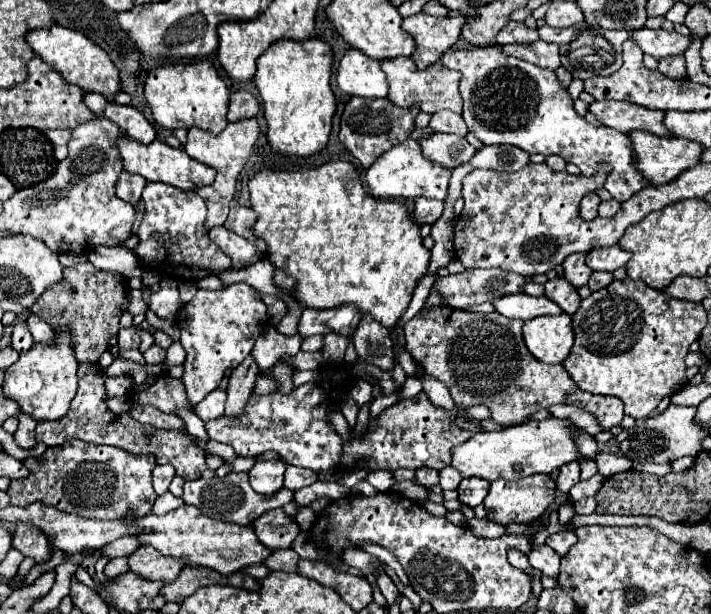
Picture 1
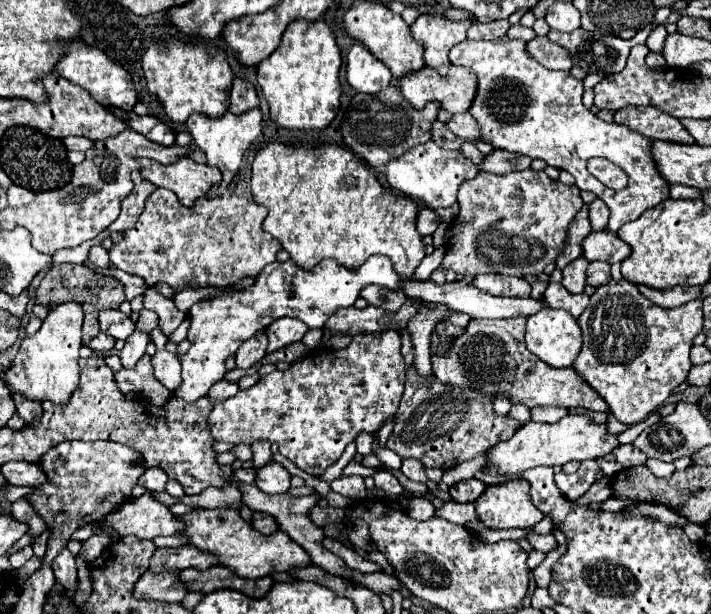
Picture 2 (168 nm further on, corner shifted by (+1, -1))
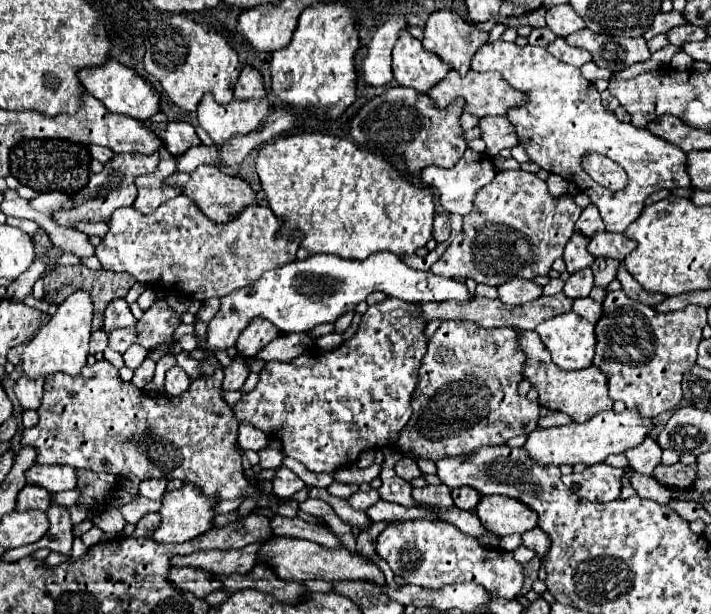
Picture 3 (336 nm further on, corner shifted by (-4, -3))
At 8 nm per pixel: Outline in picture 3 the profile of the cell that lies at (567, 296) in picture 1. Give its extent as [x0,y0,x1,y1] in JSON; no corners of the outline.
[573,298,603,324]

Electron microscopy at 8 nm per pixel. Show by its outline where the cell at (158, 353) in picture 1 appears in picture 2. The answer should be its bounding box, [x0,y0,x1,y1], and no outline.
[152,350,182,390]

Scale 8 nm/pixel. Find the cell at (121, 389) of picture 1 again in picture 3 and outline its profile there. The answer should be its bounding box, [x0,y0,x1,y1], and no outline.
[133,358,155,388]

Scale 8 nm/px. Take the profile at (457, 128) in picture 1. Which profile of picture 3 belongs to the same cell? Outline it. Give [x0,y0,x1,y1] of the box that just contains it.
[479,116,519,156]

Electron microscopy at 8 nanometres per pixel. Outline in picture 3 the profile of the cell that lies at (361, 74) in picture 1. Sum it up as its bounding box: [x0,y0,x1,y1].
[363,16,407,86]

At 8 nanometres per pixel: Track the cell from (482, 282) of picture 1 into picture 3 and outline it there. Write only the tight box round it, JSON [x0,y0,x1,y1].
[499,280,543,304]

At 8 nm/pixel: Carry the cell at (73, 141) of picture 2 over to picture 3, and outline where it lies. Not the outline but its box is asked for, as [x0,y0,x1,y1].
[89,146,115,164]

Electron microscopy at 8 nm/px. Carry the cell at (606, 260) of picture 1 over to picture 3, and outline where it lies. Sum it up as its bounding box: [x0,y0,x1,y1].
[587,232,635,260]

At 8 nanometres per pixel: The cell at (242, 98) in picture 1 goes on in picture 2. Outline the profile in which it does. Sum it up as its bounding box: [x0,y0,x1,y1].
[230,78,258,114]

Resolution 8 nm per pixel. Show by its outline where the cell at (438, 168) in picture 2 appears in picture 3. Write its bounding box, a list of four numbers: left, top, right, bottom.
[421,150,497,216]

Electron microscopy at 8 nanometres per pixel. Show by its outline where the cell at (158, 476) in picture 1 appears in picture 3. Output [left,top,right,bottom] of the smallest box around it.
[139,480,167,500]

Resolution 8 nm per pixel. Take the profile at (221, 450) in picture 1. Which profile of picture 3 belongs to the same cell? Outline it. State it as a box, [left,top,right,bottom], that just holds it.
[259,448,285,470]

